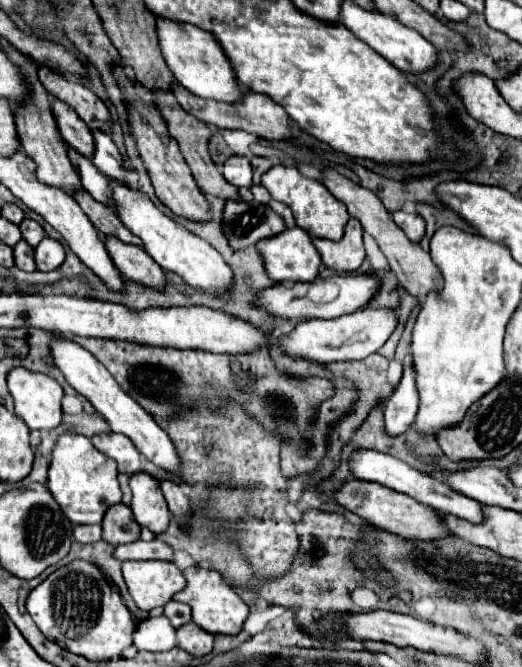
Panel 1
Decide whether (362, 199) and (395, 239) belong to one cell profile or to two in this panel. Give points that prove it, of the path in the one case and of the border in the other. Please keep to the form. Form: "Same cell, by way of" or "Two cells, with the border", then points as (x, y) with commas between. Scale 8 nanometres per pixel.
Same cell, by way of (379, 223)

